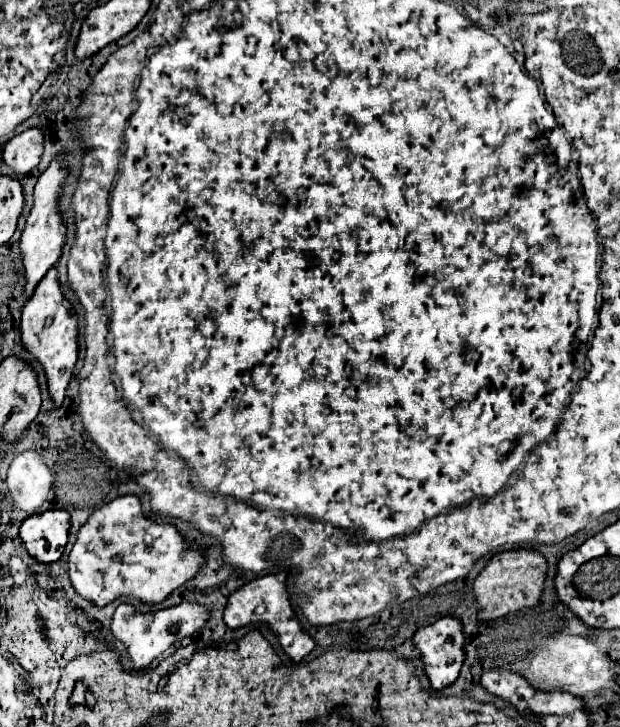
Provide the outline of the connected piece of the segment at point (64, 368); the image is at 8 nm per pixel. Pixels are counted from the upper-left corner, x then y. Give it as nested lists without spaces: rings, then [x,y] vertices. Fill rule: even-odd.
[[[55,267],[41,279],[37,285],[37,291],[33,293],[33,299],[23,307],[21,315],[21,341],[23,347],[41,363],[45,375],[47,375],[47,385],[51,381],[69,381],[71,371],[77,361],[77,319],[71,315],[73,309],[69,301],[63,297],[59,281],[57,281],[57,271]]]

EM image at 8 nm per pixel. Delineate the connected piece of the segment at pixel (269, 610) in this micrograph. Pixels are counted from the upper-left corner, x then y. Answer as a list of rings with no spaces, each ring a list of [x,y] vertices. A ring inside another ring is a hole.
[[[285,573],[257,577],[255,581],[243,585],[235,593],[231,593],[229,601],[227,601],[227,607],[225,607],[225,623],[227,623],[229,629],[239,629],[239,627],[245,627],[249,623],[265,623],[267,629],[277,637],[277,641],[283,647],[283,651],[293,661],[301,661],[315,645],[313,639],[301,631],[301,625],[295,619],[295,613],[291,609],[291,601],[289,601],[287,591],[285,591]],[[259,605],[265,605],[265,613],[255,615],[255,609]]]

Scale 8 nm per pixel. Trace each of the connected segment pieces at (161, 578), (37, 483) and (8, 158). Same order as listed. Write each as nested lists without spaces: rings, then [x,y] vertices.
[[[123,495],[97,509],[79,529],[69,553],[69,579],[75,593],[97,607],[105,607],[121,597],[155,605],[191,579],[201,567],[201,561],[203,553],[197,547],[185,547],[175,527],[149,521],[141,513],[139,499]]]
[[[23,451],[15,457],[13,479],[7,479],[13,505],[33,515],[49,497],[53,477],[35,451]]]
[[[33,127],[9,139],[1,155],[3,163],[15,175],[25,175],[39,163],[41,153],[43,153],[43,133]]]

